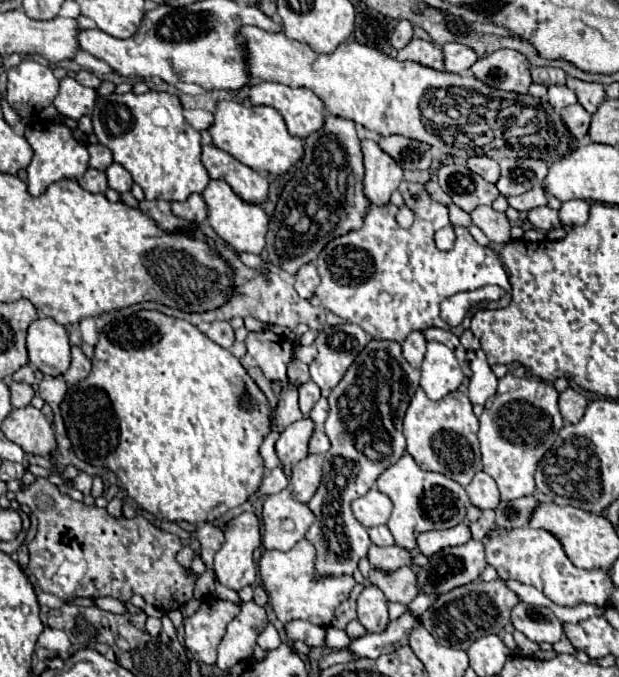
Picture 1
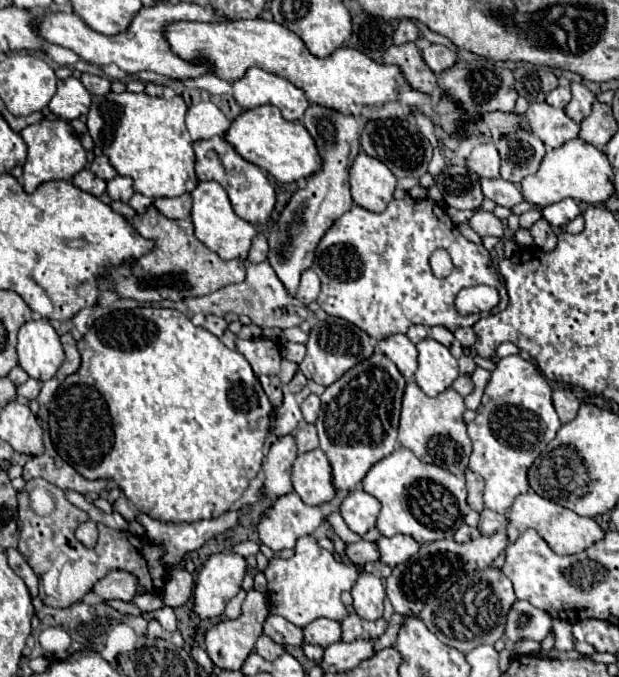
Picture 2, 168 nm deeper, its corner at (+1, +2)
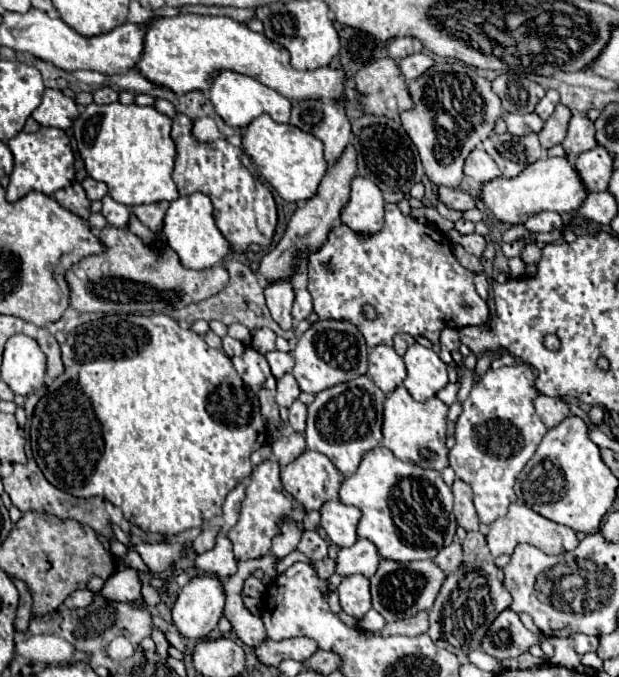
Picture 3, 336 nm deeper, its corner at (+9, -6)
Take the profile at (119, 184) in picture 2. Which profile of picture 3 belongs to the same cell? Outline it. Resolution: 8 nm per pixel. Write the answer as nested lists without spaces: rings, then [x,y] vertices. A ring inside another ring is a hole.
[[[106,196],[102,200],[102,214],[108,220],[108,224],[114,226],[114,228],[126,228],[128,226],[128,220],[130,220],[128,206],[112,200],[110,196]]]

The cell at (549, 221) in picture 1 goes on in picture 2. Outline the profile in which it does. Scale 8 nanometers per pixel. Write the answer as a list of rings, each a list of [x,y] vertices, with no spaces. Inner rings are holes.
[[[540,218],[532,228],[530,228],[532,236],[534,236],[534,244],[540,246],[542,250],[554,250],[556,246],[556,234],[552,232],[552,226],[548,224],[548,220]]]

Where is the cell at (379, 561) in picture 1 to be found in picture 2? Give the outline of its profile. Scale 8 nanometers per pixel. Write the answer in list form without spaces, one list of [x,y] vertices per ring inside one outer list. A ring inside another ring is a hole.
[[[360,540],[356,544],[348,544],[346,546],[346,554],[350,556],[350,560],[354,564],[366,564],[366,562],[376,562],[380,560],[380,550],[376,542],[368,542],[368,540]]]

